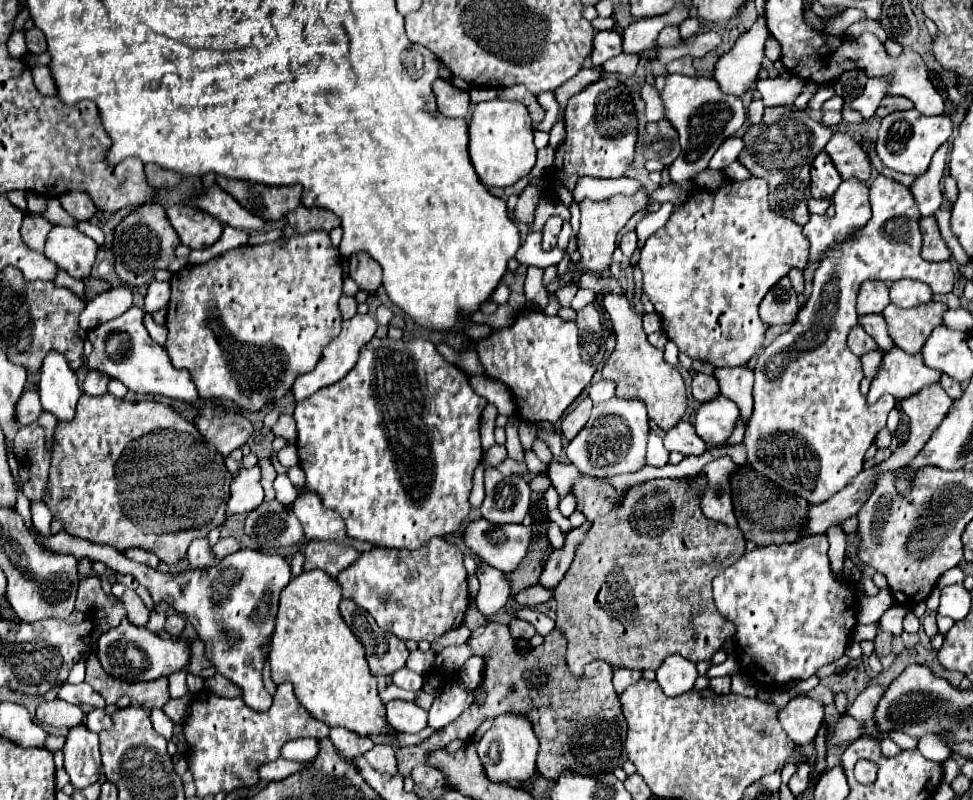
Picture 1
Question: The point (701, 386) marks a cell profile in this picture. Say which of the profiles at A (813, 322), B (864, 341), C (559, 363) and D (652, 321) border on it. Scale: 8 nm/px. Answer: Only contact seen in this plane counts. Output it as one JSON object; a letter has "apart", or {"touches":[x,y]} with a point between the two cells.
{"A":"apart","B":"apart","C":"apart","D":"apart"}

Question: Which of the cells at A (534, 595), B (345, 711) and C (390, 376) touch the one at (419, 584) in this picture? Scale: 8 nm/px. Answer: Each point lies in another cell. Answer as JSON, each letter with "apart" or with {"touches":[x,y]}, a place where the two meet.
{"A":"apart","B":{"touches":[340,587]},"C":{"touches":[406,548]}}

